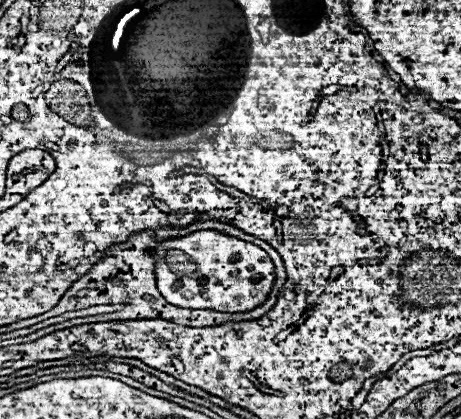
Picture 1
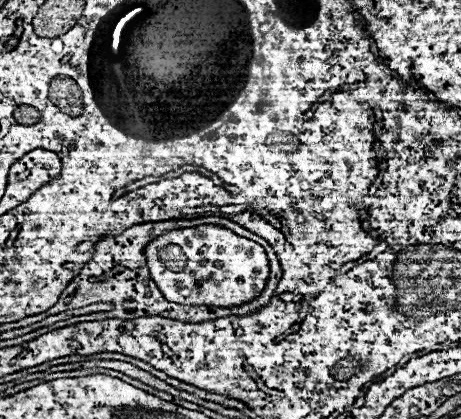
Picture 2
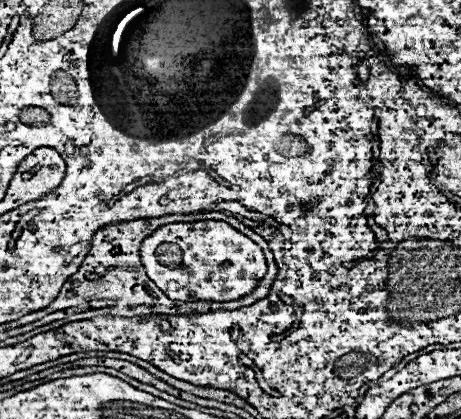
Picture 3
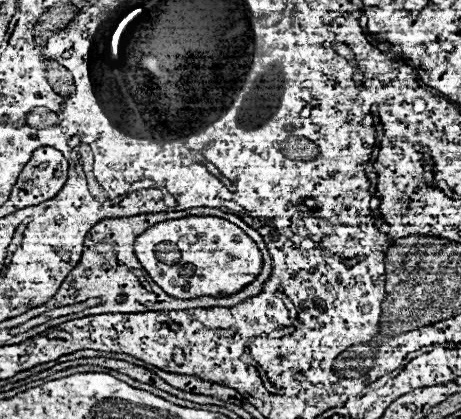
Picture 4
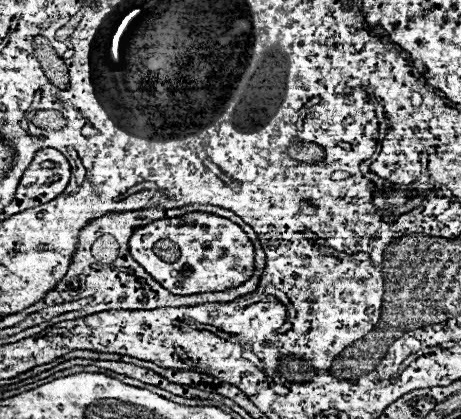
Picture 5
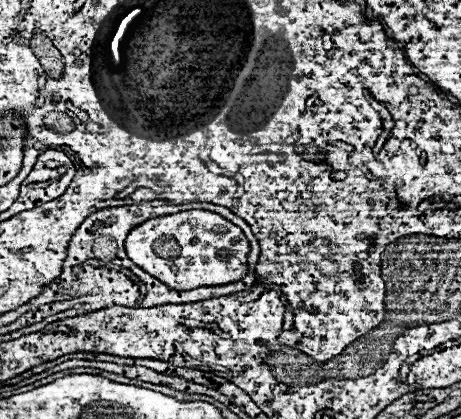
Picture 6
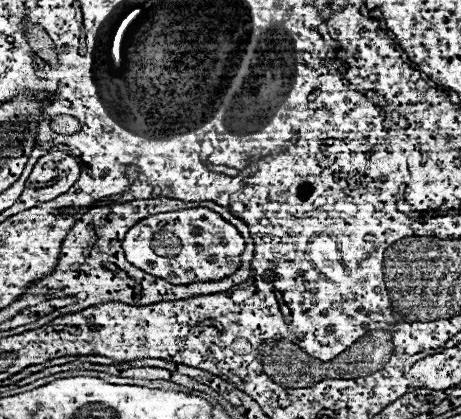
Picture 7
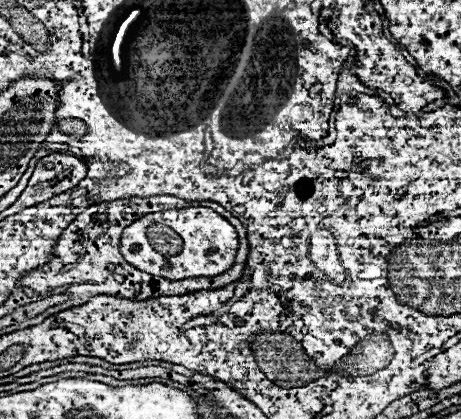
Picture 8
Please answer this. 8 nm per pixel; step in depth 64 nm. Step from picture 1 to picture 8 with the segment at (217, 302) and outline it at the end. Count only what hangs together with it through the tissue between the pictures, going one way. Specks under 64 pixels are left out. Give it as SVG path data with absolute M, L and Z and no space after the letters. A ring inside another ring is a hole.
M180 208L180 210L164 210L156 214L142 216L134 224L130 224L122 232L122 256L128 264L134 268L140 268L142 272L148 272L152 276L160 276L166 280L186 280L186 278L212 278L220 276L236 262L236 250L238 250L238 234L234 226L222 218L218 212L210 208ZM152 238L180 238L182 248L176 256L162 256L154 250Z

